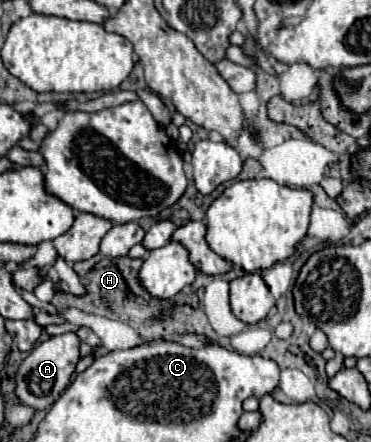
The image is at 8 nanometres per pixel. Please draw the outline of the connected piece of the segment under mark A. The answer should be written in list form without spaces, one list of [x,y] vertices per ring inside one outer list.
[[[64,333],[58,337],[50,337],[42,343],[38,343],[30,355],[24,359],[24,363],[16,371],[16,395],[20,403],[34,407],[36,411],[44,411],[64,393],[64,389],[70,383],[70,377],[76,369],[76,363],[80,361],[80,337],[76,333]]]

